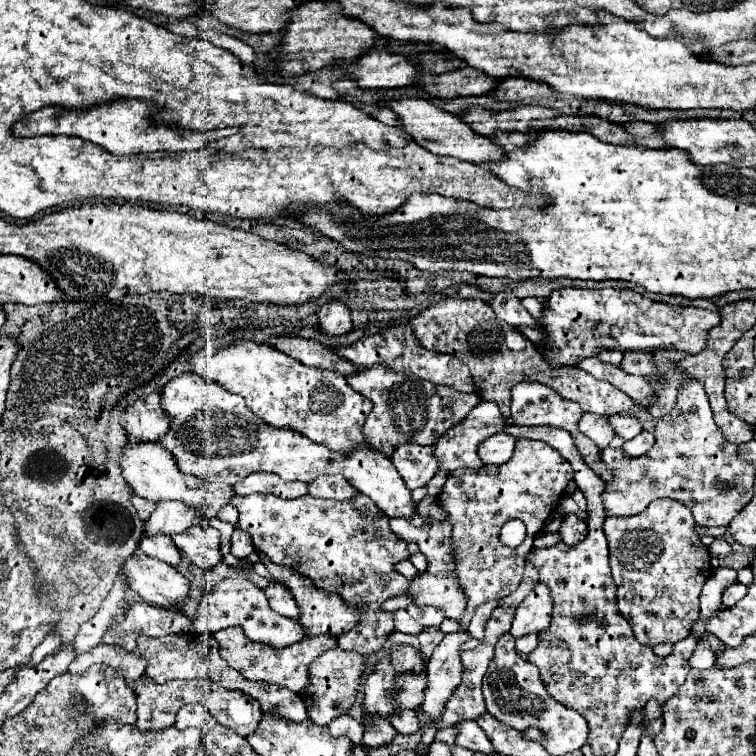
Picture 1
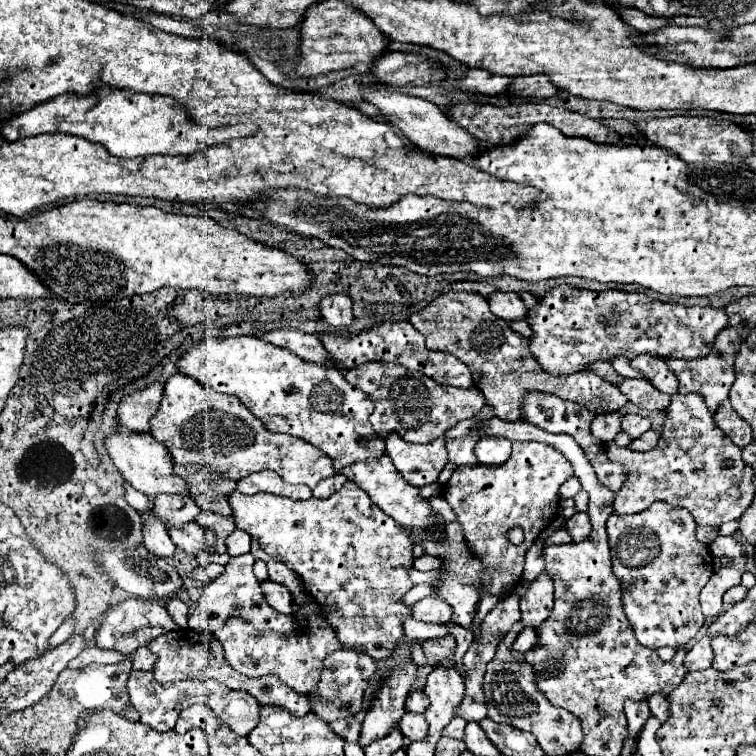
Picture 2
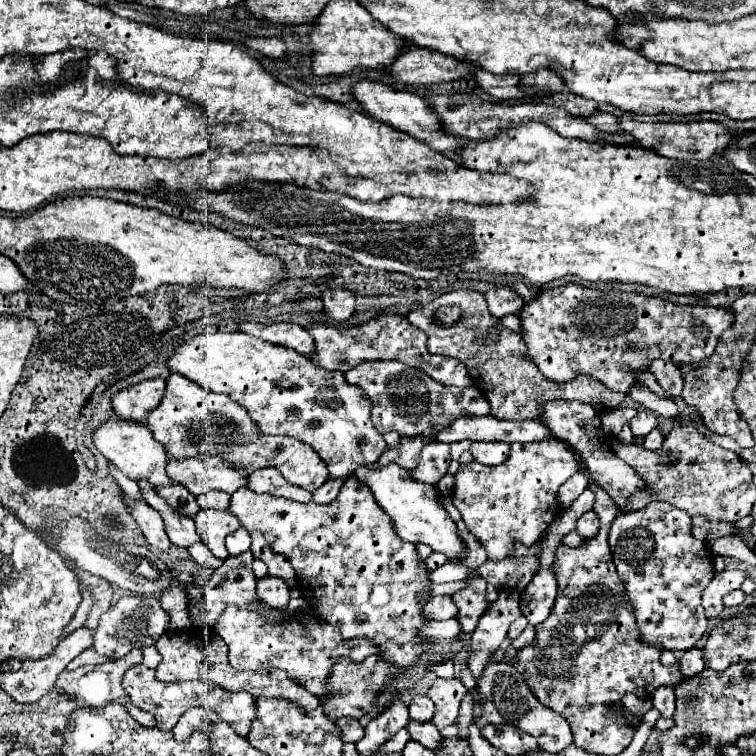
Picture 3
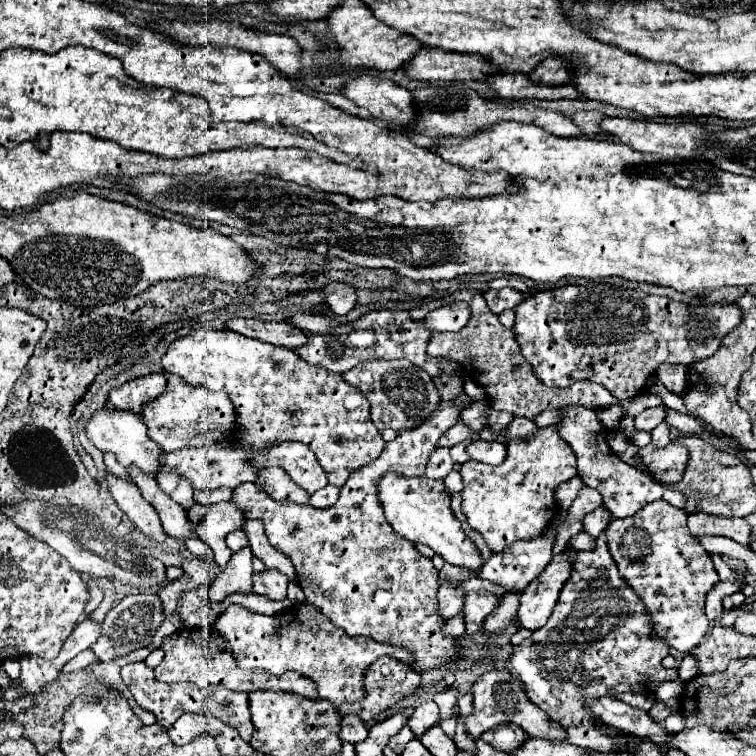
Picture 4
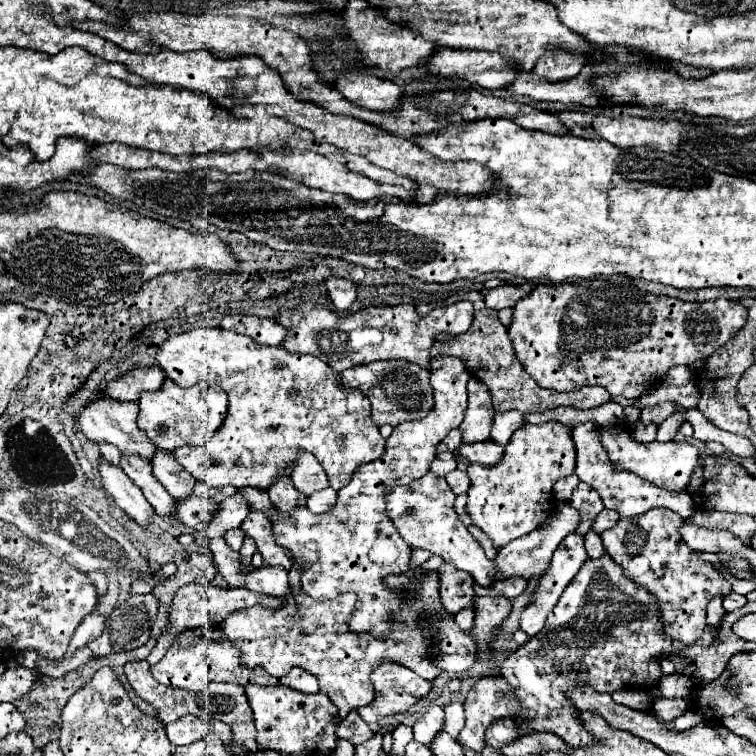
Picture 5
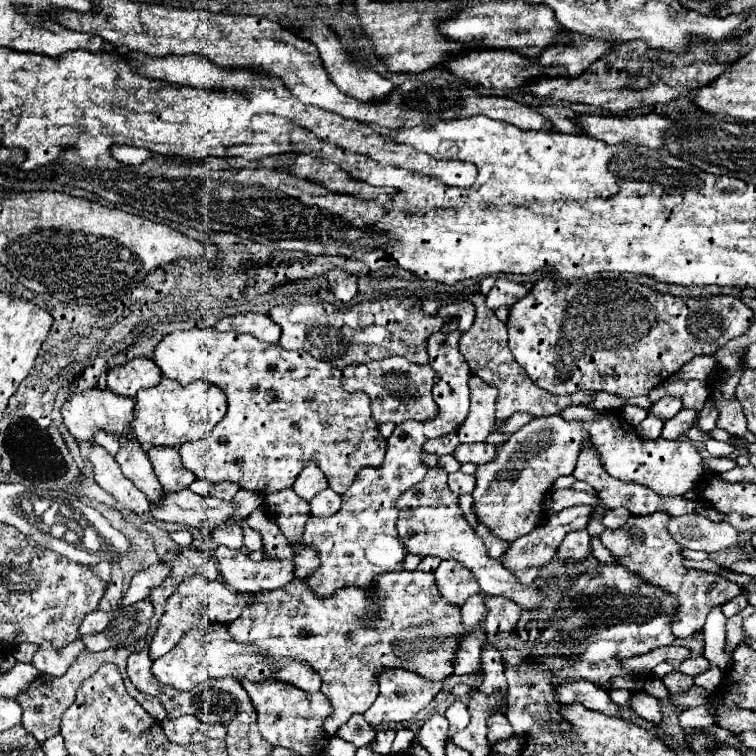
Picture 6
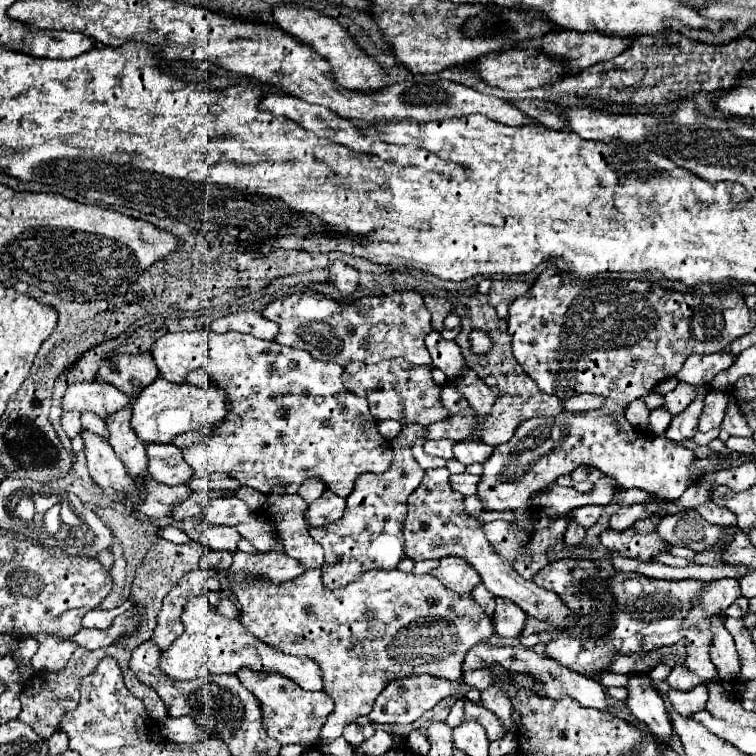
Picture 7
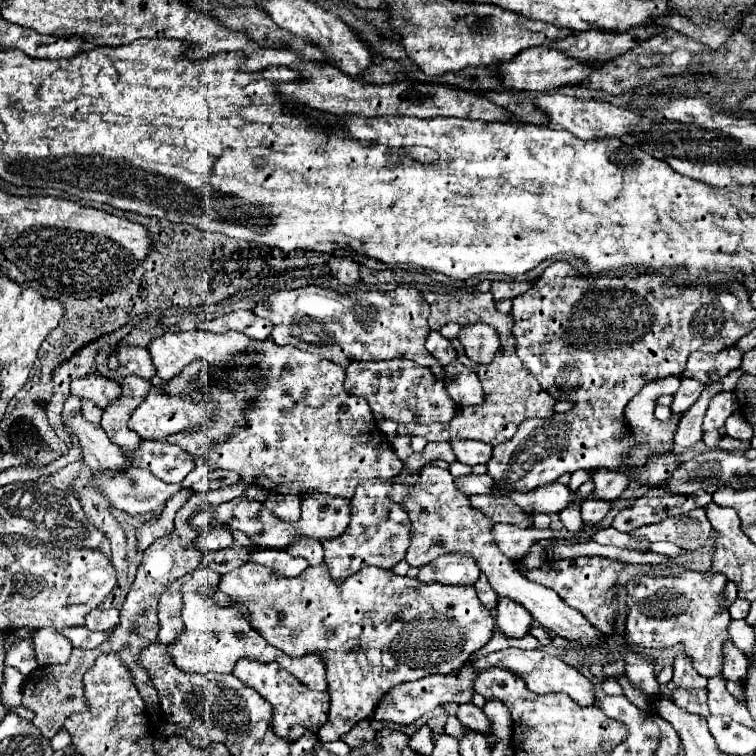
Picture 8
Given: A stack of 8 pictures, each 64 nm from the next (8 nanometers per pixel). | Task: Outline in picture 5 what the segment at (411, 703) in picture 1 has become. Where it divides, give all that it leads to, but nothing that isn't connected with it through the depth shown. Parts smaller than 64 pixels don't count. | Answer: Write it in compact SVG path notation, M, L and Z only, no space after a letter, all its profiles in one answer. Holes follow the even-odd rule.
M430 706L428 712L424 712L420 720L414 724L414 740L430 746L442 730L444 730L444 708Z

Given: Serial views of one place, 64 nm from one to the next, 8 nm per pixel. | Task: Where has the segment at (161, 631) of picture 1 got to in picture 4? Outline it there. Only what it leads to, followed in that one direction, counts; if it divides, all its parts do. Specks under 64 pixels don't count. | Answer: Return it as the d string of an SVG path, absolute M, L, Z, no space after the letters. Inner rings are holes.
M154 592L130 594L106 614L106 620L102 622L100 640L96 640L96 644L92 644L92 650L104 662L108 662L116 656L130 654L132 650L144 648L150 642L150 636L156 632L156 628L162 624L162 620L164 620L164 614L162 614L162 602L160 602L158 594L154 594Z

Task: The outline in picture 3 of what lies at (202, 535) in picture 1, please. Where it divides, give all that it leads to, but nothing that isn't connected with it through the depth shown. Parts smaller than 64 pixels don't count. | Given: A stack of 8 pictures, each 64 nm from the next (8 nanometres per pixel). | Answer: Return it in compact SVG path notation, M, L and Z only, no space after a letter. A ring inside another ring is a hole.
M140 480L138 486L140 486L140 492L142 492L142 498L154 510L160 512L160 516L164 520L164 526L166 526L166 534L168 534L168 538L170 538L172 544L188 548L190 544L200 542L200 536L196 532L196 524L194 524L192 518L176 512L164 498L158 496L158 492L146 480Z

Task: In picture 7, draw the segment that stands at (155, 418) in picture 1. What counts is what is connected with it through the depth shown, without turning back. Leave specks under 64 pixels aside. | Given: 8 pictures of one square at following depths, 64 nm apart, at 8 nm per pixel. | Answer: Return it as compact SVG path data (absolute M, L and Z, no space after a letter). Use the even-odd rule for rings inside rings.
M110 352L116 356L108 356L100 362L100 378L108 384L114 384L122 392L134 394L132 380L138 380L142 386L152 384L152 380L158 378L158 368L148 352L142 354L118 354Z

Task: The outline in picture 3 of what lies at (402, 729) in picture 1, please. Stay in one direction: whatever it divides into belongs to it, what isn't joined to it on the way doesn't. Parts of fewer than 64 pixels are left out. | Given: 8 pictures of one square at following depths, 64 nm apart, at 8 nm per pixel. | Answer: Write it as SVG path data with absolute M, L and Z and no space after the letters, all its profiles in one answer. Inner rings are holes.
M412 720L408 722L408 728L406 728L408 732L410 732L410 738L412 740L416 740L416 742L420 742L422 746L426 746L426 748L430 748L432 752L438 752L444 744L442 744L442 734L438 732L438 728L432 724L432 722L428 722L428 724L412 724Z

